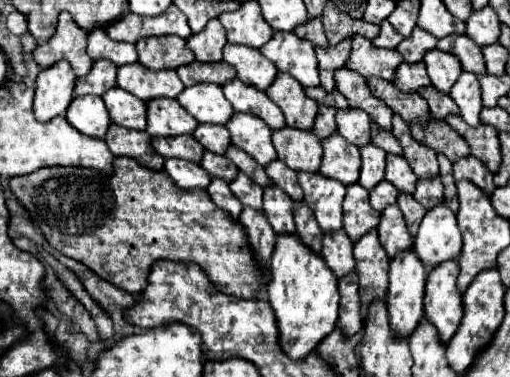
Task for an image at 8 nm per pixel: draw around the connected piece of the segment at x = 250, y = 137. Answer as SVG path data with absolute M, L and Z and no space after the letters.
M235 113L233 121L227 123L227 129L231 133L233 145L251 155L261 167L277 159L277 153L271 143L271 129L259 117Z

